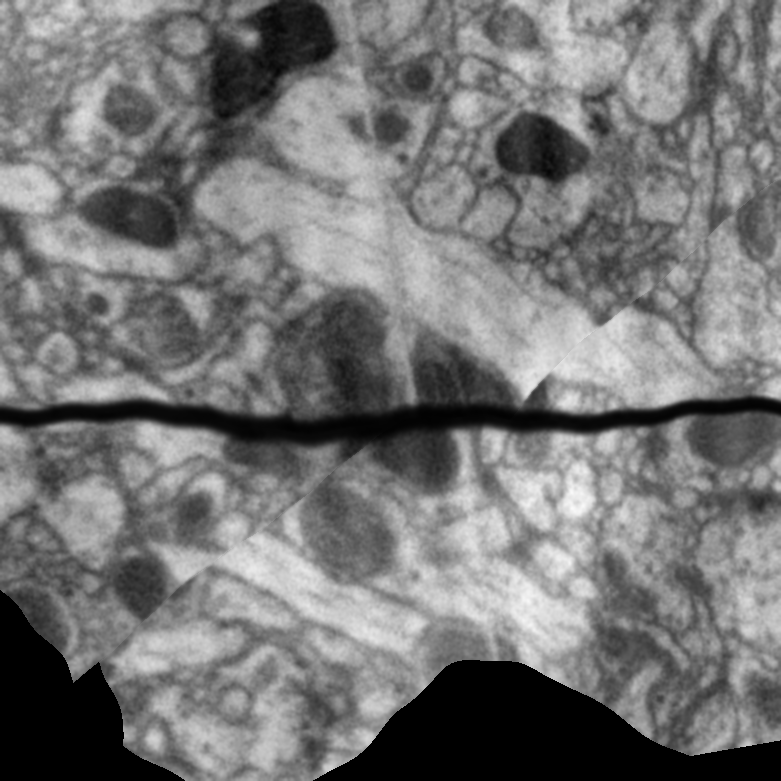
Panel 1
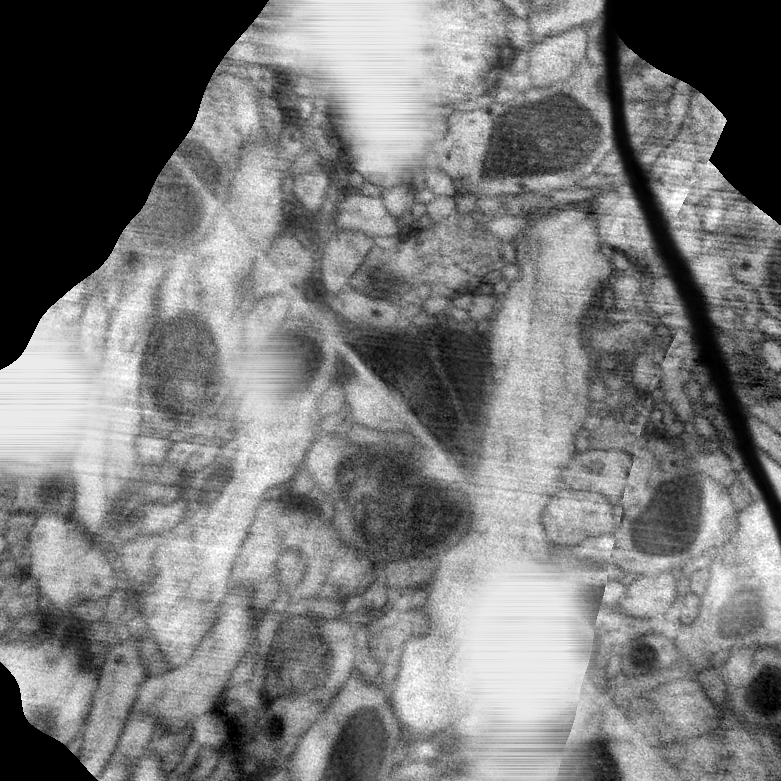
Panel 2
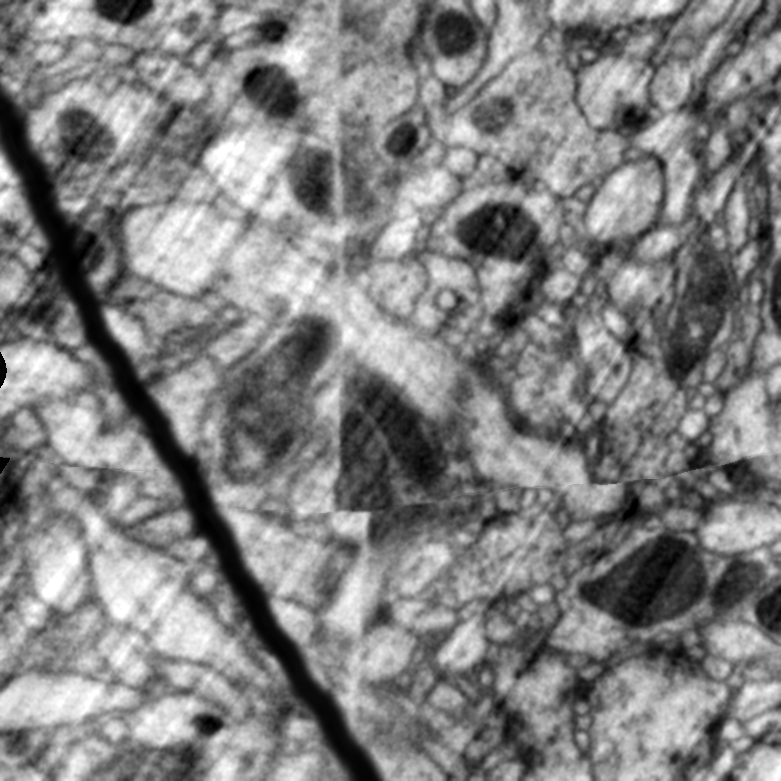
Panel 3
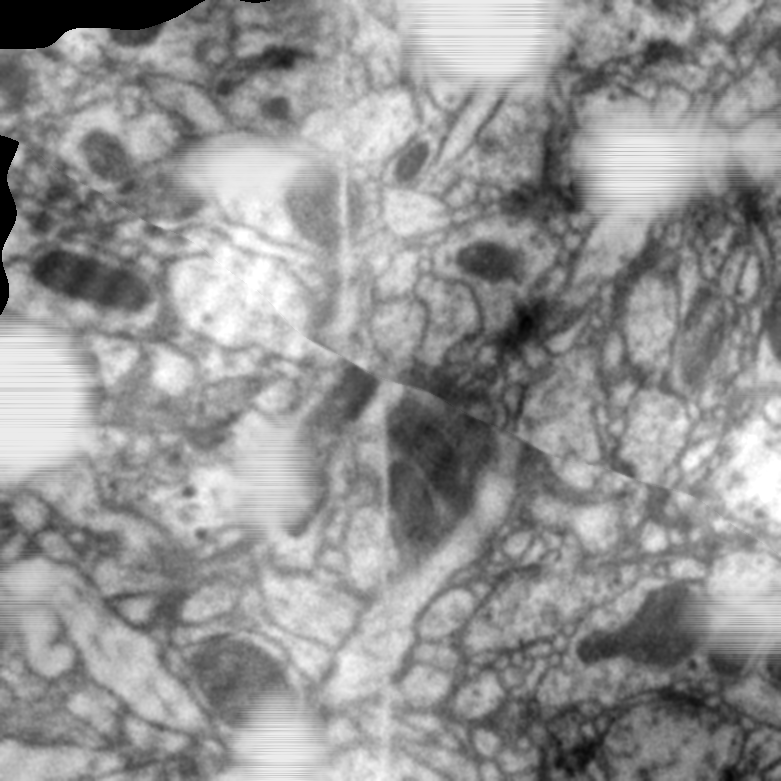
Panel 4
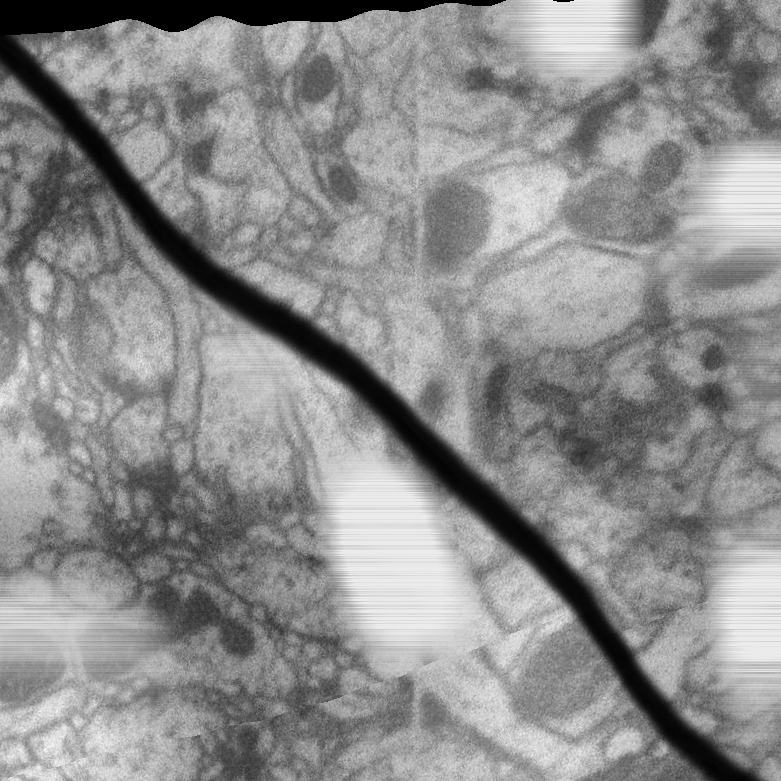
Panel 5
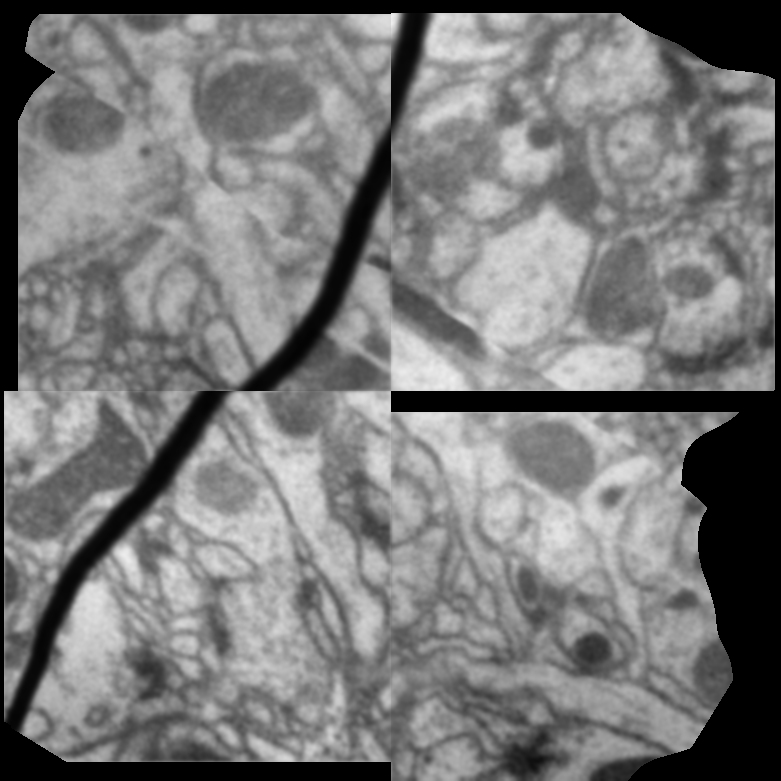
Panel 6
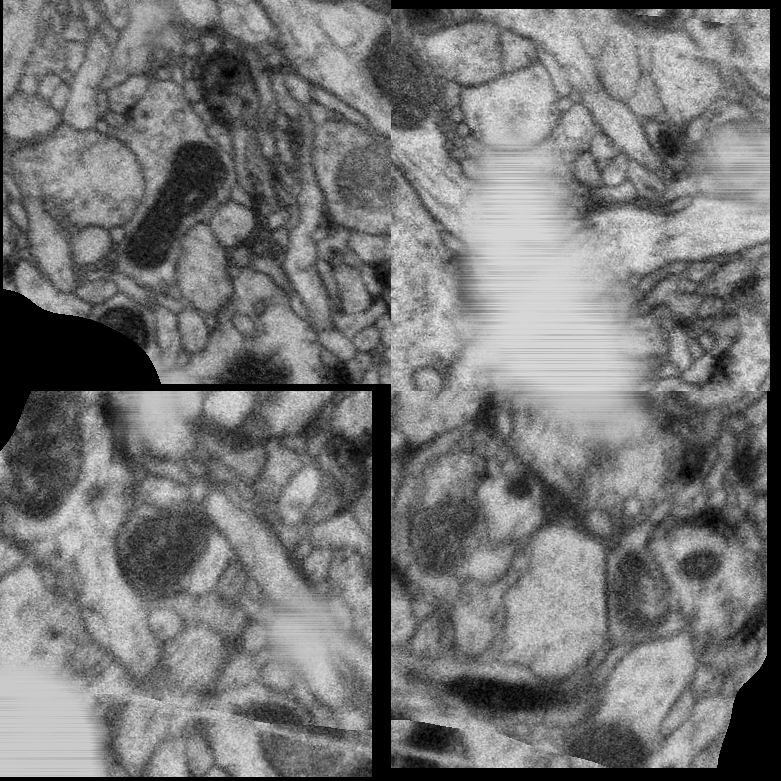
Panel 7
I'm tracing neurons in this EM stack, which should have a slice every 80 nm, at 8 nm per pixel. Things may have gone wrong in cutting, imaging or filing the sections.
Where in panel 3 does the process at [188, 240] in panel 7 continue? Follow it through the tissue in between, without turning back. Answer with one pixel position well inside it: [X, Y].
[735, 528]

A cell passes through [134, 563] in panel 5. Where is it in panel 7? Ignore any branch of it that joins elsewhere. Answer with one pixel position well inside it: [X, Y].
[231, 225]

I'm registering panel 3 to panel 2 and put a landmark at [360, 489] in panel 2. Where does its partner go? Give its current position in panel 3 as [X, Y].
[246, 442]

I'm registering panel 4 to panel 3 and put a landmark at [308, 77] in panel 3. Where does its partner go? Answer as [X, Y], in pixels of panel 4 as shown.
[316, 106]

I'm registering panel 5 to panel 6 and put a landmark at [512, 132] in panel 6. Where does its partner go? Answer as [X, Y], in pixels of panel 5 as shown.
[698, 380]

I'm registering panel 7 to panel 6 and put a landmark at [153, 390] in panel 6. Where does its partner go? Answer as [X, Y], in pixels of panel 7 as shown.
[192, 73]

